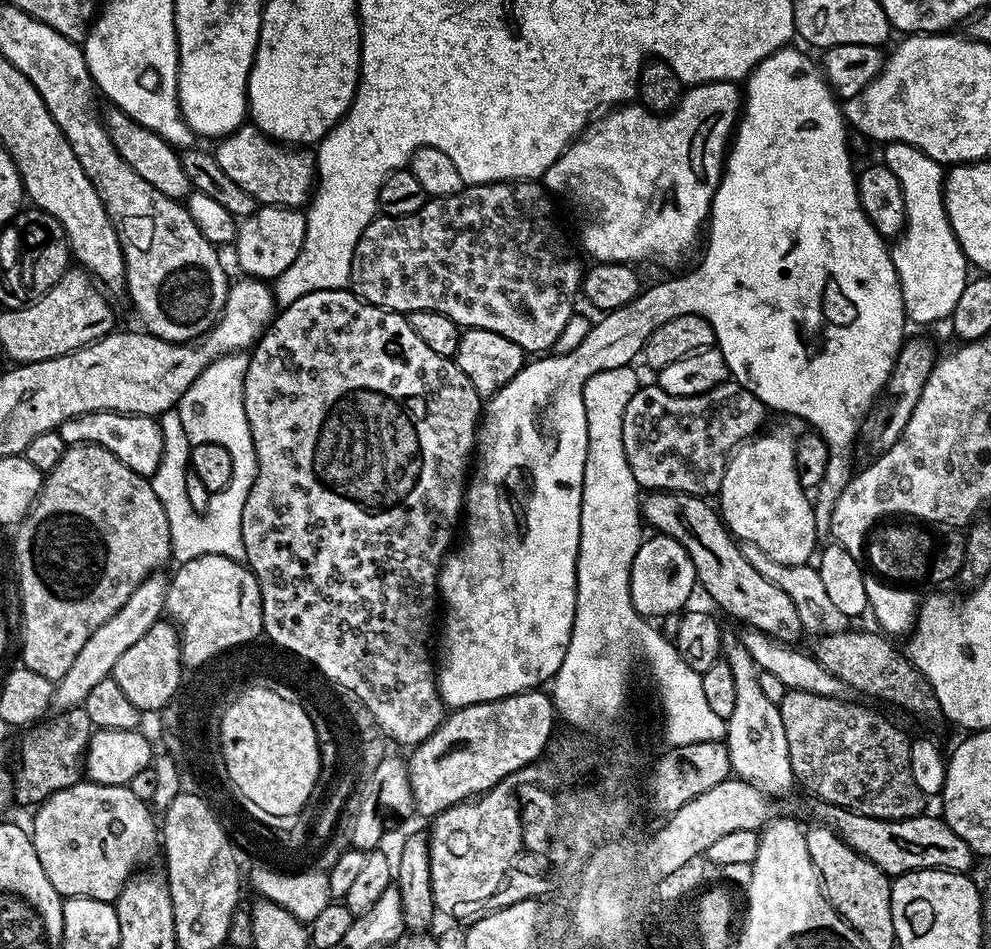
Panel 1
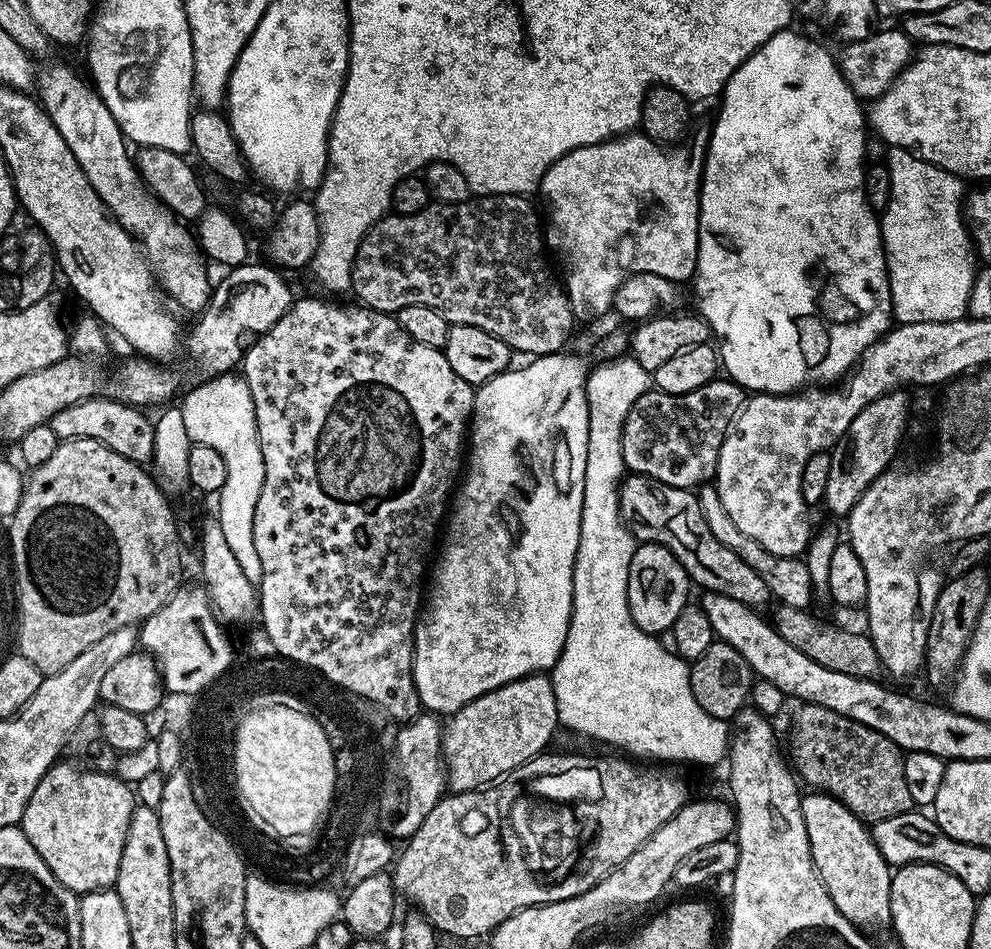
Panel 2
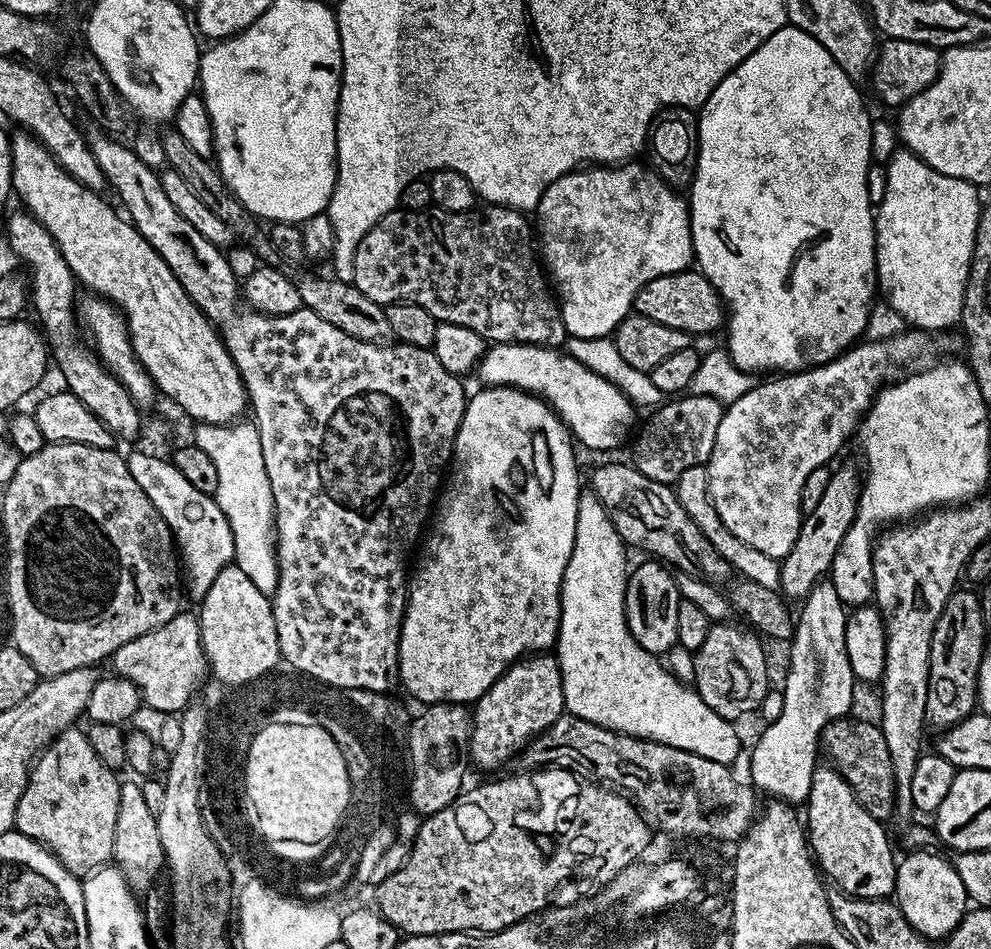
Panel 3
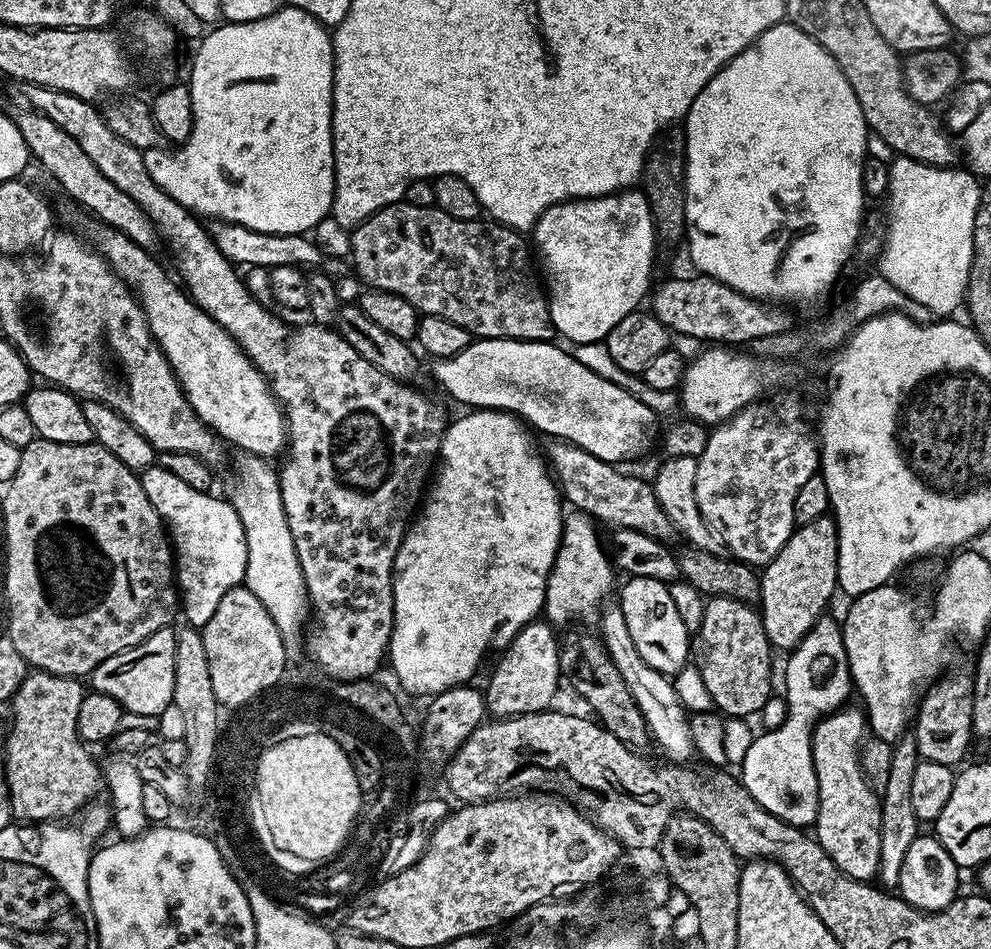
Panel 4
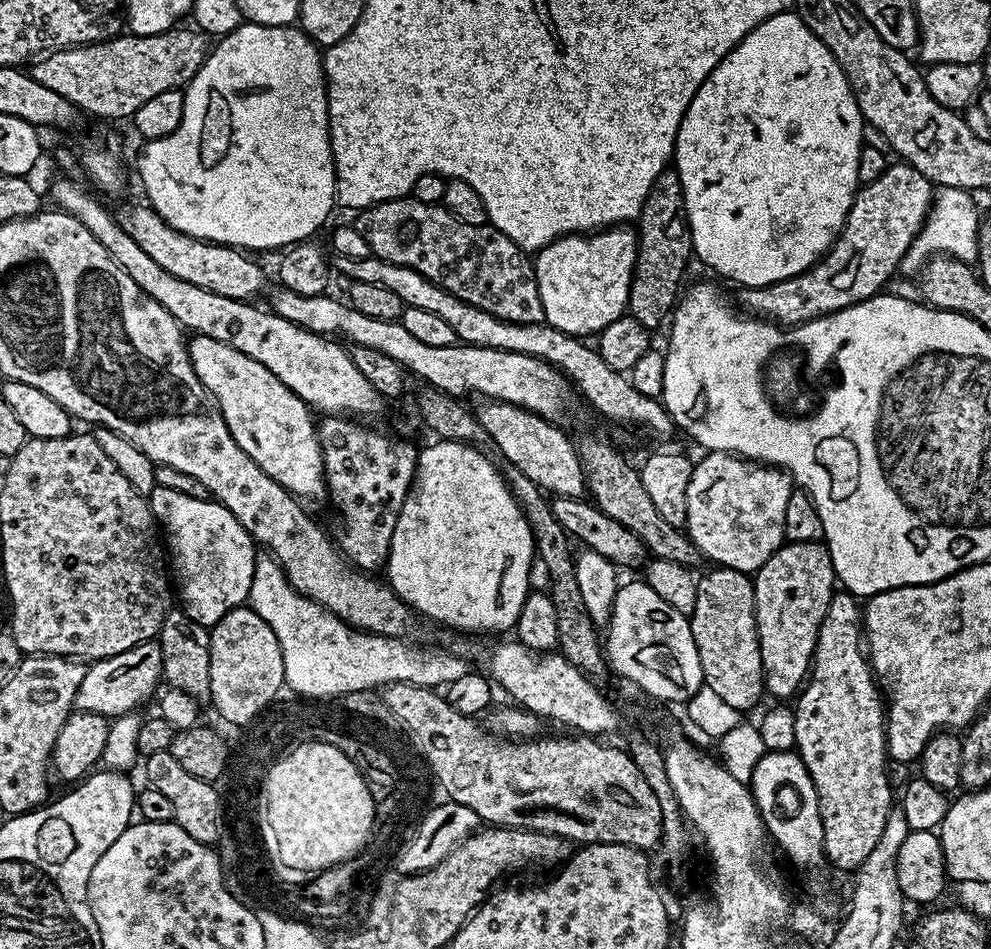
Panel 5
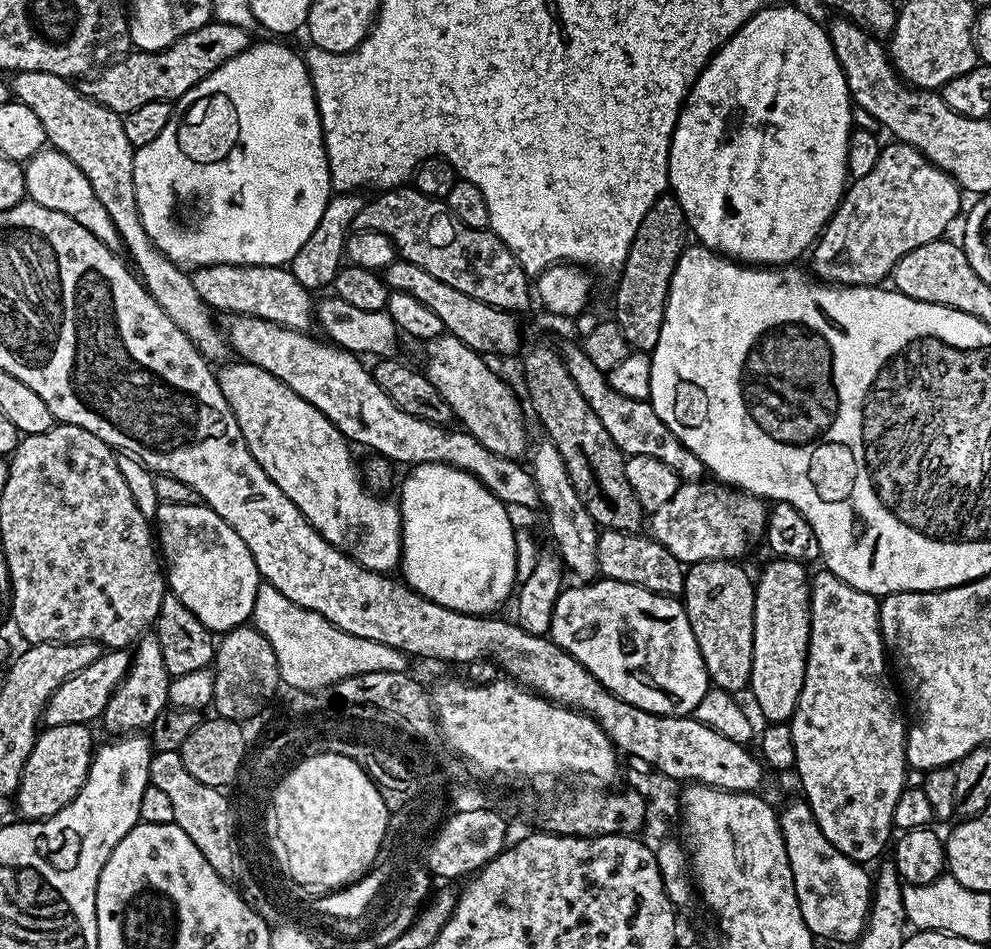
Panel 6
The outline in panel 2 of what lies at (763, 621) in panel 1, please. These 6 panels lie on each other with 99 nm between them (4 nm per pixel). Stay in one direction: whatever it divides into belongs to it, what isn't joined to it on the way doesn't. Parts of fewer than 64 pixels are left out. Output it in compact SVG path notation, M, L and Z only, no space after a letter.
M628 474L620 482L618 516L637 541L660 544L671 550L686 570L689 581L693 585L701 584L704 592L726 594L726 598L734 598L757 610L763 609L763 604L770 600L768 587L760 575L750 570L730 546L722 546L722 542L714 538L710 526L706 526L700 497L695 491L659 484L649 476Z

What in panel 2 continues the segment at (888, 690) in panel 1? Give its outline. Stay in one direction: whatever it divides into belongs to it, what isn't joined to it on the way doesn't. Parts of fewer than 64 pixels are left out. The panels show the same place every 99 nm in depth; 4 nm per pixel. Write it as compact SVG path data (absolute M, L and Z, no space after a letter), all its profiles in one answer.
M777 603L776 613L770 616L773 628L790 642L797 650L802 650L814 662L826 666L830 670L838 670L842 674L850 674L858 678L875 680L881 675L882 665L878 656L878 650L874 650L872 640L863 631L847 632L844 628L819 628L812 621L811 611L803 608L795 608L789 604Z

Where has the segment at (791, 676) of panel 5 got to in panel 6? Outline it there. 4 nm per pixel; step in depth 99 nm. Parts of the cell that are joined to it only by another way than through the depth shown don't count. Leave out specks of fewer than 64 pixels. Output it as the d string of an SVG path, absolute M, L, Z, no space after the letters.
M769 559L760 580L755 581L754 662L750 693L768 724L791 721L796 713L802 682L806 678L810 642L810 572L798 560Z

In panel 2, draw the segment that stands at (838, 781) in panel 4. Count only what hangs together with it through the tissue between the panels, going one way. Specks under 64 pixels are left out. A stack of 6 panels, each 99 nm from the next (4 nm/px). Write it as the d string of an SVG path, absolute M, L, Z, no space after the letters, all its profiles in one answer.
M813 791L801 799L802 818L806 822L806 834L810 838L812 861L820 881L826 886L834 906L849 920L851 924L865 926L873 924L880 928L892 923L892 874L893 869L882 858L878 846L872 840L872 833L866 827L865 821L855 816L843 802L835 796L825 795L822 791Z

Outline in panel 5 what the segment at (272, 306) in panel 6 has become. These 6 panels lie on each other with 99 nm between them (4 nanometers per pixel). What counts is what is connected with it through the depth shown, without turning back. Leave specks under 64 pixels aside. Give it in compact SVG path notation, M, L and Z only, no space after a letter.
M143 203L119 213L121 226L174 278L182 278L182 282L190 282L194 286L202 286L202 290L210 290L214 294L222 294L226 298L251 301L264 288L264 272L251 260L251 255L241 249L229 248L227 244L212 244L209 240L195 240L171 228L161 216Z

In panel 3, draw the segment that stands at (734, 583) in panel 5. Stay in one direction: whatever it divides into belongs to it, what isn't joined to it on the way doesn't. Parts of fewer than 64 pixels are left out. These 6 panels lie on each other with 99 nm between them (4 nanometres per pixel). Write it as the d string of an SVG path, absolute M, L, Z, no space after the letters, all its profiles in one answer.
M713 623L702 646L698 646L694 654L694 689L714 713L736 722L768 696L768 656L764 653L765 641L755 631L732 623Z

